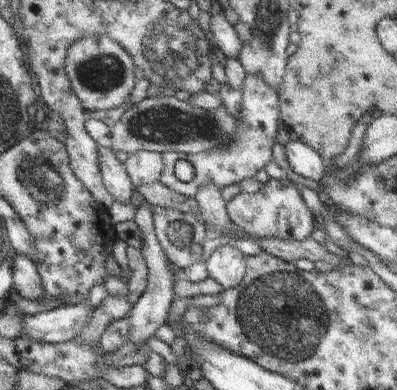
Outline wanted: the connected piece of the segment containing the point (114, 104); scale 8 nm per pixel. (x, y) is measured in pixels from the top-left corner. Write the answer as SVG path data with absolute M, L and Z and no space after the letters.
M87 36L68 48L65 70L86 110L113 110L125 104L137 84L137 65L122 44L109 36Z

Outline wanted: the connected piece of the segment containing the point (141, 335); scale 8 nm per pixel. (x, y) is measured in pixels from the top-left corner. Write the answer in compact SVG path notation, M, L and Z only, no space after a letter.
M144 201L143 204L136 207L136 217L134 222L140 229L141 236L141 250L145 255L150 273L148 280L148 287L145 294L136 302L129 316L131 320L131 342L137 346L146 346L147 342L157 334L157 330L161 326L167 325L167 318L169 318L169 310L173 304L175 276L173 276L173 268L171 268L170 260L167 257L165 249L159 242L156 235L156 228L154 223L153 204Z

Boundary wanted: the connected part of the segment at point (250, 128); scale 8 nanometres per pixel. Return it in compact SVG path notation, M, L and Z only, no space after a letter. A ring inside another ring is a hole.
M245 74L243 84L239 86L241 104L239 104L239 118L235 121L235 134L229 136L229 144L215 152L199 152L199 154L177 153L176 151L163 154L165 168L160 182L172 188L175 192L193 199L196 192L205 184L213 184L223 188L235 184L245 178L253 178L257 170L271 162L271 146L276 142L275 134L278 118L278 92L265 86L259 74ZM185 160L193 166L193 178L189 182L181 182L175 176L175 164Z

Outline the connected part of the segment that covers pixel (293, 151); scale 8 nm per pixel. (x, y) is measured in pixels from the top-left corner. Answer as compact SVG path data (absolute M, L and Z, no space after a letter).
M299 139L287 141L283 146L285 160L291 171L302 178L320 183L327 173L326 162Z

